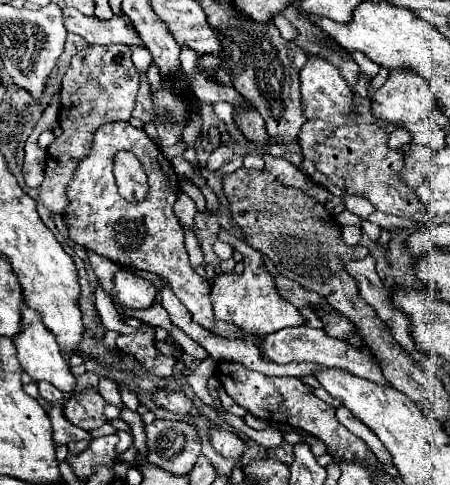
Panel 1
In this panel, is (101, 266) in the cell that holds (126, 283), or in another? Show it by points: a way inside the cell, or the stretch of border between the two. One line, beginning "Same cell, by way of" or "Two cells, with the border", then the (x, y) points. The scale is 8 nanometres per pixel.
Two cells, with the border (113, 299), (113, 279), (116, 275), (116, 272), (118, 272), (118, 270), (123, 269)

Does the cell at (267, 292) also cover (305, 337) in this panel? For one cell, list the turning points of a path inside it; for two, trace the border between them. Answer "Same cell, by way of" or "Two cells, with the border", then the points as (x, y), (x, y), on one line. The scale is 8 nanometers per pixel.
Two cells, with the border (264, 337), (268, 336), (268, 334), (278, 332), (278, 330), (283, 330), (287, 327), (305, 325)

